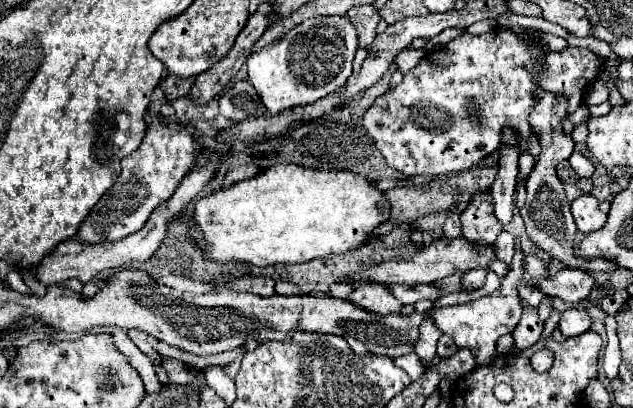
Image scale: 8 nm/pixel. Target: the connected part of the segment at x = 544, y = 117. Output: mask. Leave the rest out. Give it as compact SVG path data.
M542 92L536 94L540 98L536 98L536 108L532 110L530 114L530 124L532 128L536 130L536 136L540 138L540 144L542 144L542 154L538 156L528 180L526 180L526 202L524 206L520 208L520 216L524 218L524 226L526 226L526 234L528 234L528 240L540 248L542 252L546 252L550 258L554 260L560 260L564 262L566 266L570 266L570 262L574 258L578 258L574 254L574 244L576 244L576 224L574 224L574 218L572 218L572 212L570 212L570 202L566 198L566 192L564 192L564 184L560 182L558 174L556 174L556 166L570 158L570 154L574 152L574 142L572 138L568 138L564 132L562 132L562 122L566 118L566 108L568 108L568 100L562 98L562 96L550 96L548 92Z

